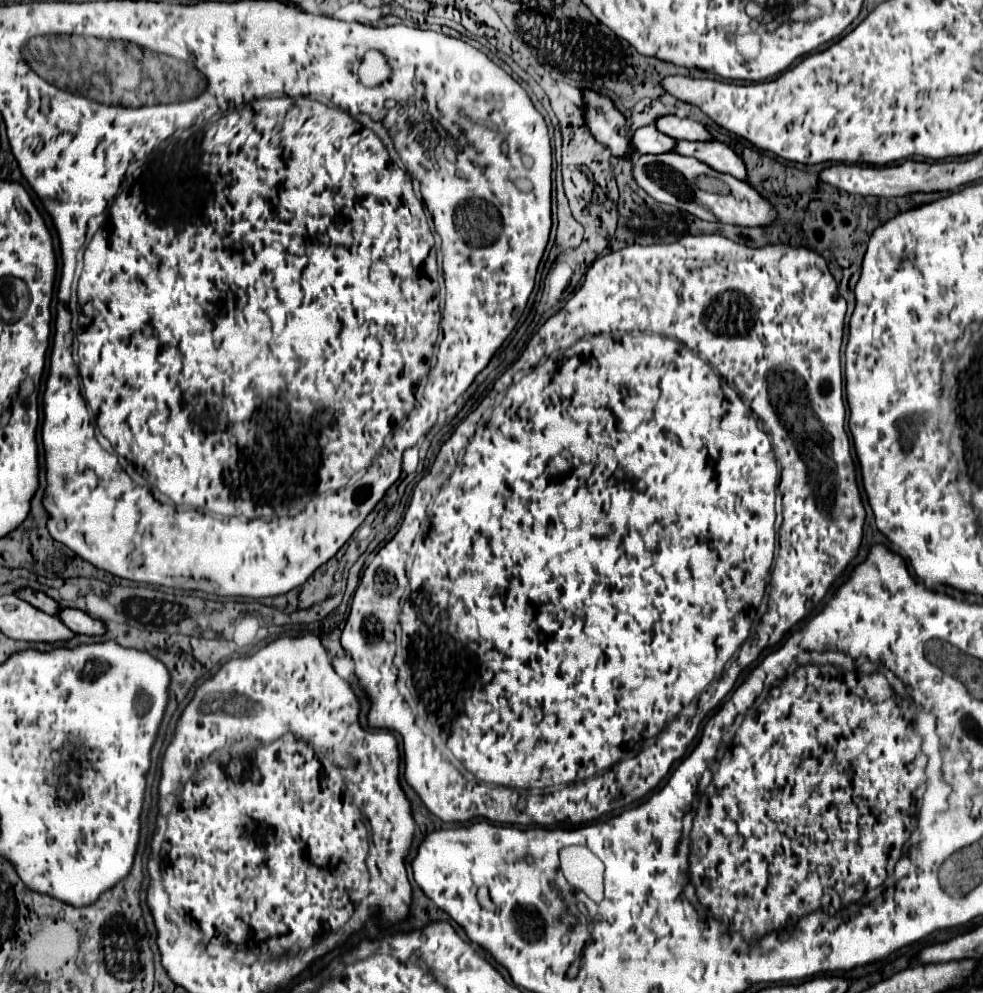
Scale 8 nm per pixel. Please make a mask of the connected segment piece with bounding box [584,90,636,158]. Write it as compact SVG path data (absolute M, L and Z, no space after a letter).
M586 90L588 106L584 110L584 118L588 122L588 128L592 128L594 138L610 148L612 156L618 158L632 158L636 154L632 138L630 138L630 126L626 124L626 118L614 108L610 98L600 96L592 90Z

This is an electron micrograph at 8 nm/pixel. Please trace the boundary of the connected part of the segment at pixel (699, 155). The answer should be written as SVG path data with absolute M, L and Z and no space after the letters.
M718 140L712 142L678 142L676 152L682 156L692 156L718 172L732 174L738 180L746 180L748 172L742 158L728 146Z

